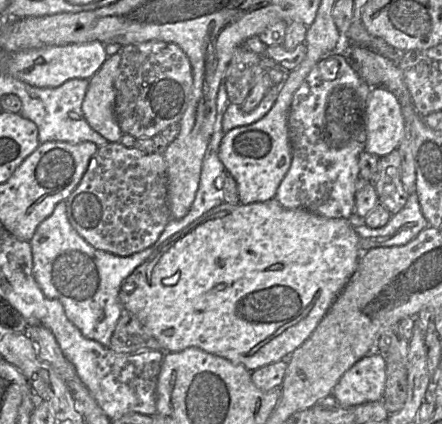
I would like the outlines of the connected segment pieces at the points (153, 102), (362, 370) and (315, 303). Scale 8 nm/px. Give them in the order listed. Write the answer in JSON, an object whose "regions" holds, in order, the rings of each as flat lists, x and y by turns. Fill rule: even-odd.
{"regions":[[[147,41,122,47,120,55,114,81,115,116,123,134,152,138,170,125,179,124,193,85,191,63,185,52,174,43]],[[373,351,343,374,332,396,343,406,355,406,382,400,385,386,386,359,378,351]],[[276,199,249,205,224,202,171,236,138,266,125,279,125,282,134,284,133,291,126,292,121,287,119,301,125,311,131,312,138,318,144,330,159,342,164,352,180,352,189,347,197,347,235,364,241,364,252,372,282,359,288,359,308,339,355,272,360,260,358,243,352,219,331,219,305,209,287,209]]]}

